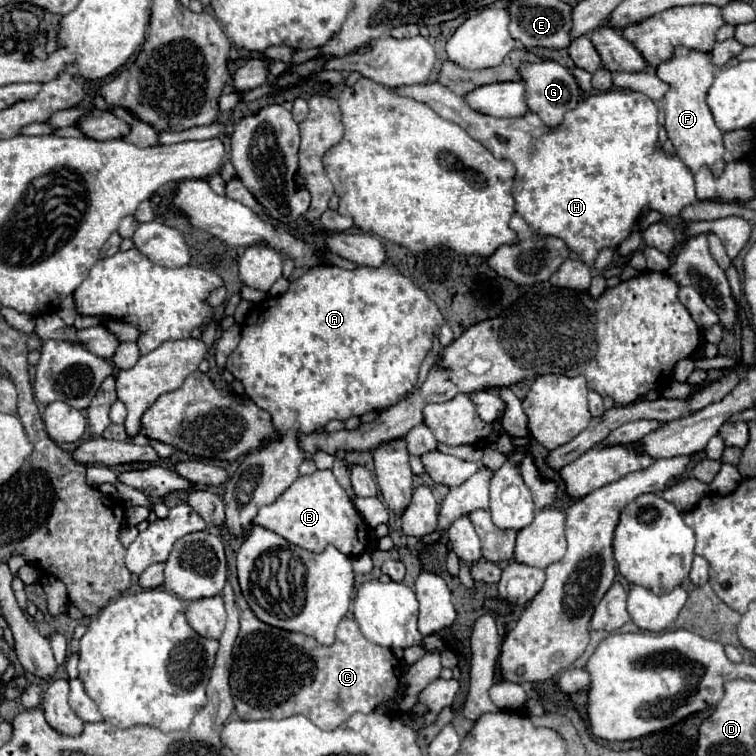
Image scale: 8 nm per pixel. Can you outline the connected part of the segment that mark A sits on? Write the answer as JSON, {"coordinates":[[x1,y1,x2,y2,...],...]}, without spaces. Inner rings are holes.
{"coordinates":[[383,263,381,267,355,267,355,269,341,269,335,265,317,265,311,271,307,271,303,277,295,279,289,287,289,291,285,295,279,297,267,297,263,301,259,301,263,305,255,305,249,313,247,313,247,321,241,325,241,341,237,345,237,349,229,355,227,359,227,371,241,381,241,385,245,387,245,393,249,395,249,399,253,399,253,403,261,409,265,409,271,419,275,429,281,433,279,441,271,441,267,447,259,449,259,451,251,451,243,463,237,467,237,471,231,475,231,479,225,483,225,491,223,491,223,503,225,503,225,513,227,513,227,529,233,537,241,537,243,533,247,533,253,527,253,519,259,511,259,507,263,505,271,505,297,477,299,477,299,465,305,461,305,453,301,453,299,445,297,445,297,435,299,433,313,433,319,425,327,425,333,419,341,419,347,421,349,417,361,417,369,411,377,411,377,409,387,409,391,405,395,405,399,399,403,399,407,393,411,393,411,389,417,383,417,373,419,373,419,365,423,363,425,355,431,351,433,347,433,337,439,335,439,327,445,325,445,319,439,311,439,307,435,305,435,301,431,301,427,297,427,293,423,289,419,289,409,277,405,277,395,265,391,263]]}

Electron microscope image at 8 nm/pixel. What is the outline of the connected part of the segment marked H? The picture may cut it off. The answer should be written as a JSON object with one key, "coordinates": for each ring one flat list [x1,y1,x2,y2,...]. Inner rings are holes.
{"coordinates":[[425,83,425,85,409,85,395,89,399,95,415,97,431,105,441,117,455,121,463,127,475,141,485,145,495,157,509,159,515,169,515,185,513,185,513,199,515,211,531,225,533,231,539,235,553,235,563,237,571,251,575,251,583,263,593,267,597,253,603,247,615,249,625,237,629,237,633,223,637,223,641,209,649,205,651,209,659,211,665,217,679,215,679,211,691,203,697,203,695,197,695,181,691,171,683,165,679,157,667,157,665,151,657,151,657,107,655,103,643,93,629,93,629,91,607,91,589,95,579,105,567,113,561,125,555,129,547,129,543,121,535,113,527,113,523,117,513,119,499,119,485,113,479,113,467,105,467,101,455,95,441,83]]}

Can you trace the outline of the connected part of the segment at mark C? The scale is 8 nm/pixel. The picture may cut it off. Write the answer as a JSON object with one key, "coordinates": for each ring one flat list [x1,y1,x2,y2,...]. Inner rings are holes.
{"coordinates":[[245,609,229,683,235,711,245,721,305,715,321,729,335,729,351,713,371,713,379,703,399,697,399,661,389,649,367,641,351,617,339,623,335,643,325,647,313,637,271,627]]}

